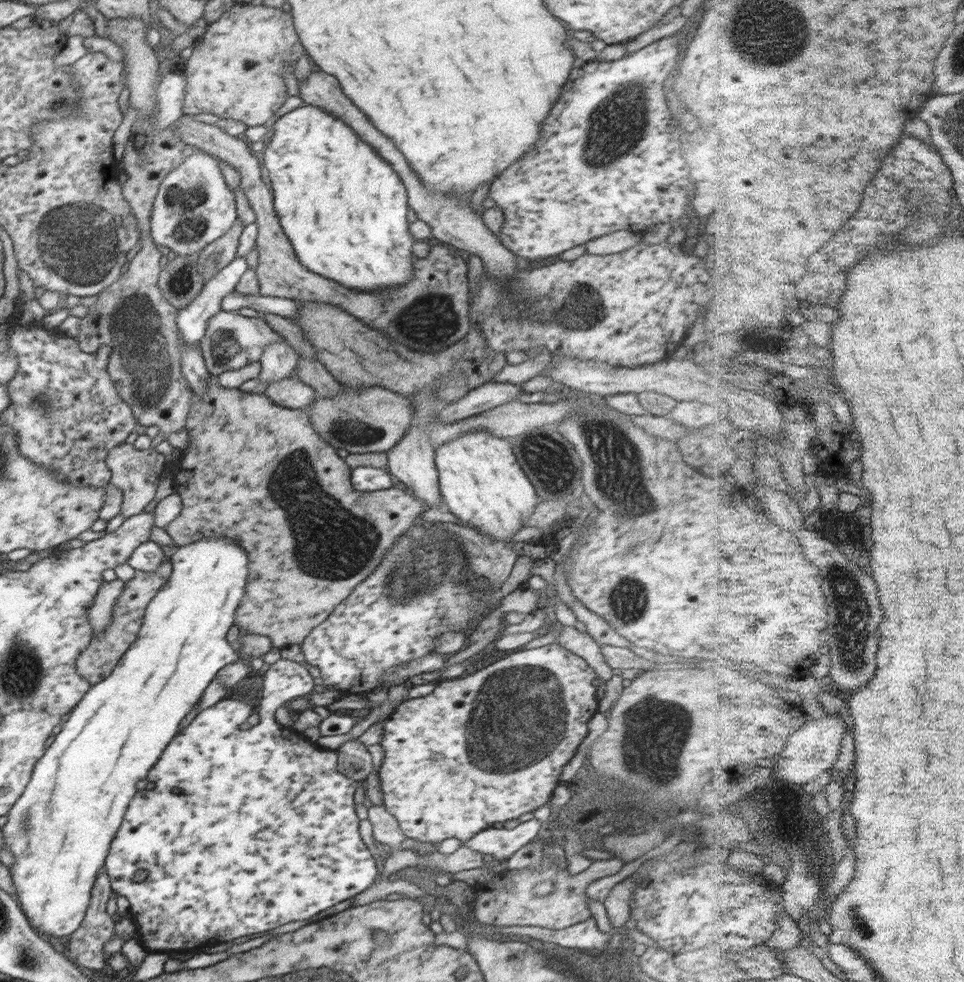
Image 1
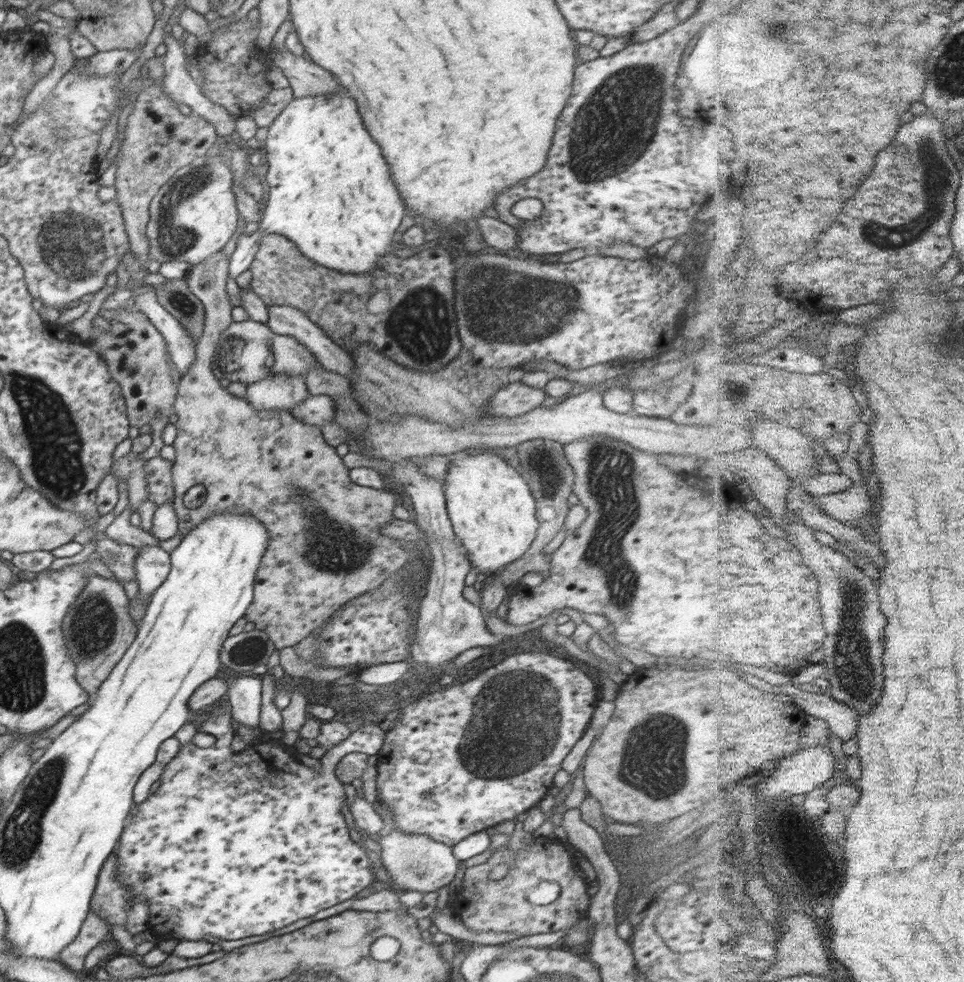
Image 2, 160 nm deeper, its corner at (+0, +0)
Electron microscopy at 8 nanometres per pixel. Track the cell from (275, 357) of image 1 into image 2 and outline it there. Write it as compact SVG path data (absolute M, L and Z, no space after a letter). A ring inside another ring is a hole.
M268 375L266 379L248 386L245 398L254 409L288 411L306 401L309 390L304 377Z

